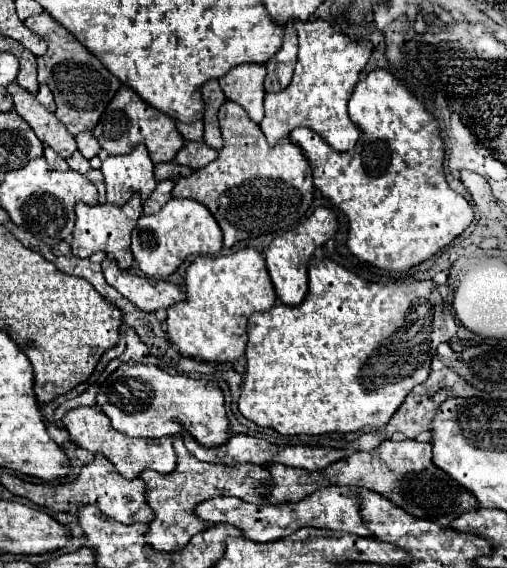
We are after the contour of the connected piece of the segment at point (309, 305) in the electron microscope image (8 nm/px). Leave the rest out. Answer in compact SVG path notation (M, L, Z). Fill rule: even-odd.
M324 258L322 260L311 260L309 263L309 291L307 297L295 305L275 305L269 311L253 313L249 317L249 343L247 343L247 373L245 373L245 385L239 399L239 411L243 417L251 419L259 427L271 427L279 431L281 435L323 435L331 431L351 433L359 431L363 427L383 427L389 423L393 413L401 407L407 393L423 383L429 377L431 371L431 359L437 353L437 345L451 341L451 337L457 333L457 321L453 311L449 309L449 303L439 293L439 285L435 281L415 281L415 283L403 283L403 285L383 285L383 283L371 283L361 279L359 275L351 273L349 269L337 265L335 261Z

